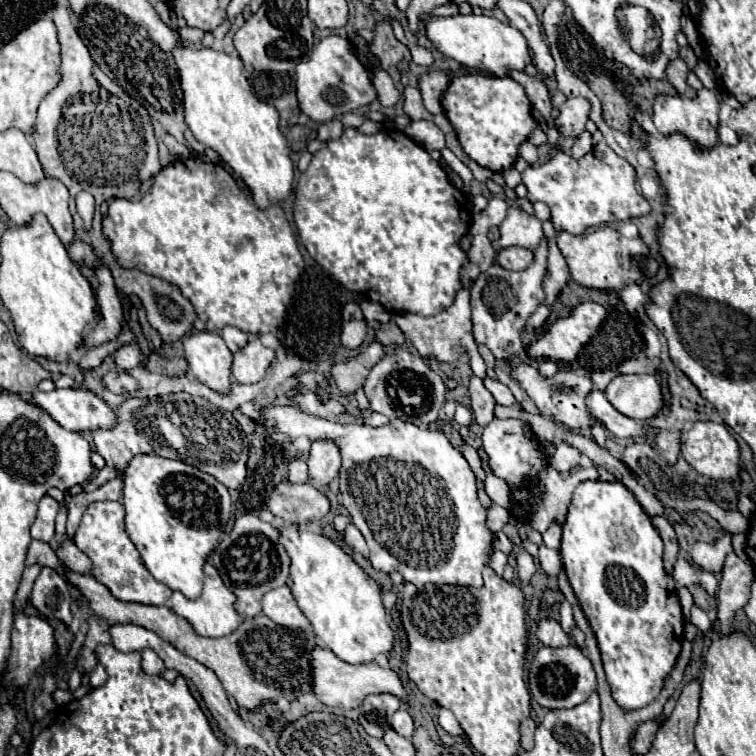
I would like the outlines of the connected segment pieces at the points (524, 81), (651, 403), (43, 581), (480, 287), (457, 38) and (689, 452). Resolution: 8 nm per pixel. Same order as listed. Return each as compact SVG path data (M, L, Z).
M510 71L510 75L512 75L520 85L524 85L524 89L526 89L526 93L528 93L528 99L532 101L534 109L538 109L544 119L550 119L552 99L550 99L550 93L548 93L548 89L546 89L544 77L542 77L542 75L528 75L526 71Z
M618 375L604 391L610 405L630 419L650 419L662 409L662 389L654 375Z
M42 567L40 575L38 575L36 583L34 583L30 603L48 621L58 619L58 621L62 621L66 625L70 625L70 621L72 621L70 587L66 585L66 581L54 569Z
M544 237L536 249L532 249L534 261L522 271L508 271L500 265L490 265L480 277L474 281L470 289L470 305L472 305L472 333L476 345L486 345L496 359L510 361L524 345L520 333L524 329L524 321L544 299L542 277L546 273L546 257L548 257L548 239Z
M428 15L424 19L424 27L426 27L426 37L432 41L432 45L446 57L476 69L476 71L484 71L496 77L508 75L508 69L524 69L526 63L530 63L530 55L528 55L528 45L524 35L508 25L502 23L494 17L488 15L454 15L454 17L434 17Z
M694 421L694 425L686 431L680 431L680 453L682 457L702 475L710 479L728 479L732 481L738 477L740 465L738 465L738 443L732 439L732 435L726 431L724 425L710 423L710 421Z

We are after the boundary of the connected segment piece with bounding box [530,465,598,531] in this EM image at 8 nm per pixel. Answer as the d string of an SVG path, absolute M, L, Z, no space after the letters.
M548 465L544 473L540 473L540 481L544 483L544 495L536 503L536 513L530 517L530 525L538 531L546 531L552 523L564 523L570 499L574 489L582 481L596 481L598 479L598 469L596 467L580 467L576 469L570 477L560 477L554 467Z

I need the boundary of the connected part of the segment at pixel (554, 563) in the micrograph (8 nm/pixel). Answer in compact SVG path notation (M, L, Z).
M540 547L540 565L544 569L546 575L550 577L558 577L560 575L560 567L562 567L562 559L560 553L556 549L548 549L548 547Z

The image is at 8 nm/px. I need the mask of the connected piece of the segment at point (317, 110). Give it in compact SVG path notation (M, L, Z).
M338 35L322 39L314 49L310 61L296 67L296 93L300 111L318 123L330 121L336 115L356 111L376 99L376 89L370 83L368 71L352 53L350 43Z

